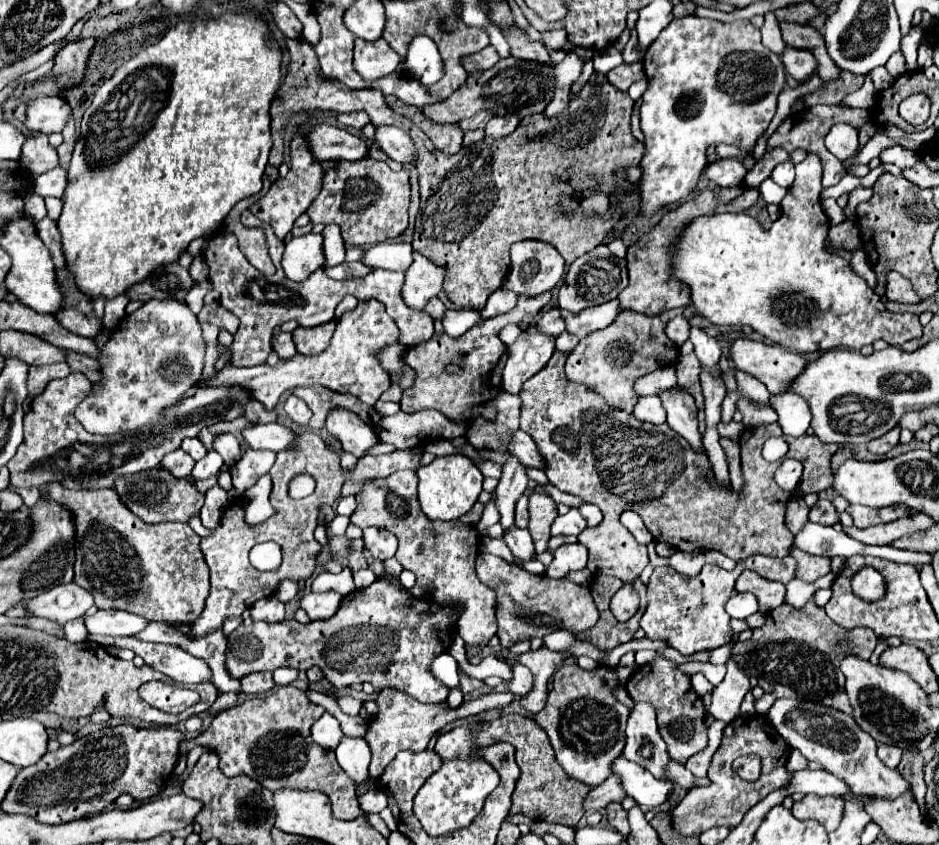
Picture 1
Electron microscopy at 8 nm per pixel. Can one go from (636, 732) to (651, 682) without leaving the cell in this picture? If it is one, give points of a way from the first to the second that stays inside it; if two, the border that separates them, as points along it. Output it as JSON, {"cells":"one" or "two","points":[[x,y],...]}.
{"cells":"two","points":[[634,702],[648,702],[648,704],[654,705],[657,712],[658,730],[668,747],[670,759]]}

